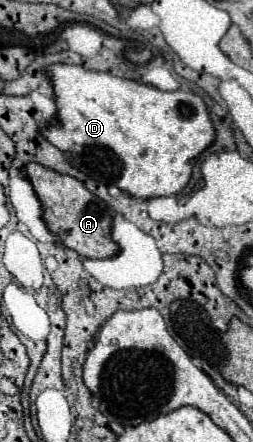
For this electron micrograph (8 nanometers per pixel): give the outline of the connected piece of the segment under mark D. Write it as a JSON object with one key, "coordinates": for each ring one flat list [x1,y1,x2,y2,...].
{"coordinates":[[65,63,49,65,47,75,55,85,59,127,51,125,43,129,41,135,65,151,71,163,85,175,105,185,113,183,133,197,151,199,183,191,191,179,193,161,215,141,215,127,209,117,209,109,203,97,193,91,179,89,169,93,151,85,115,77,111,73,95,73]]}

